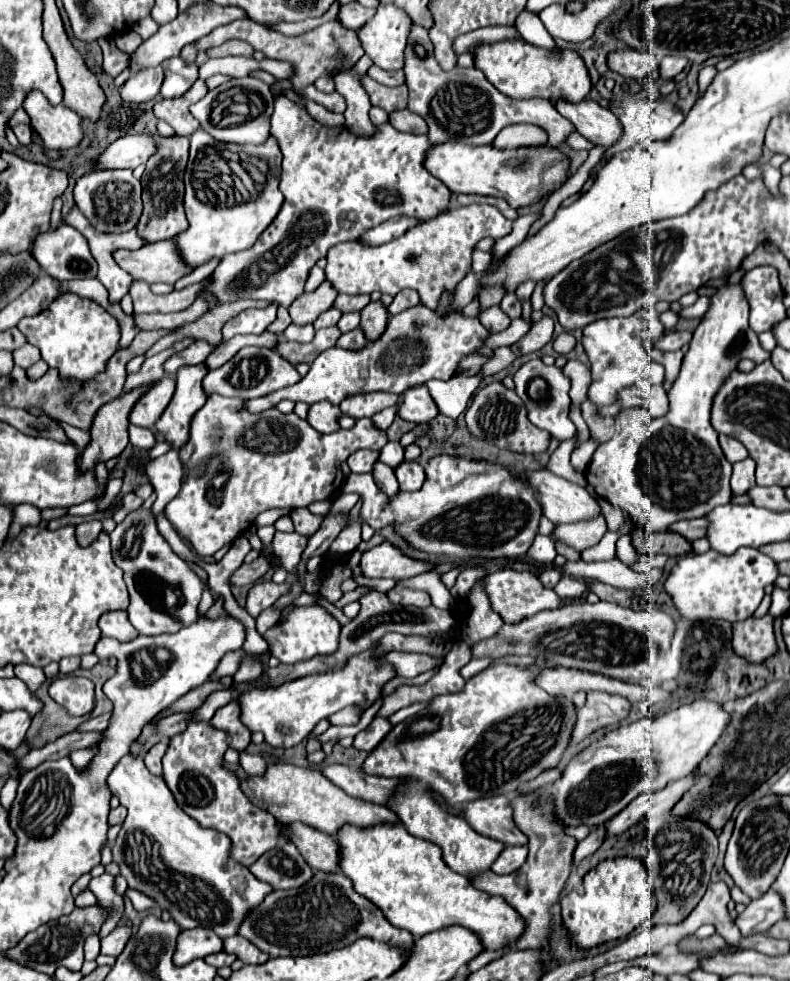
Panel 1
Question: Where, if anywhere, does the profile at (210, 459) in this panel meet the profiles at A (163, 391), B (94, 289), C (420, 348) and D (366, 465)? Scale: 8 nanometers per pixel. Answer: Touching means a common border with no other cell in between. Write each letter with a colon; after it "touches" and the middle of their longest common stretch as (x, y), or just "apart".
A: apart
B: apart
C: touches (256, 412)
D: touches (362, 449)

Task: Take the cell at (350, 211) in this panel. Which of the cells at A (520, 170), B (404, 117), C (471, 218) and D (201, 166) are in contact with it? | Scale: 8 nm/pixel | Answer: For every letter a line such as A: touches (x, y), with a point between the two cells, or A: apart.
A: touches (432, 173)
B: touches (404, 131)
C: touches (340, 243)
D: touches (280, 207)

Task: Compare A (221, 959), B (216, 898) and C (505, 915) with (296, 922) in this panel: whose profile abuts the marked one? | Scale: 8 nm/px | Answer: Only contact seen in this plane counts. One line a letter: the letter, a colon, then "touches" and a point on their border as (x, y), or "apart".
A: apart
B: touches (250, 909)
C: touches (376, 906)

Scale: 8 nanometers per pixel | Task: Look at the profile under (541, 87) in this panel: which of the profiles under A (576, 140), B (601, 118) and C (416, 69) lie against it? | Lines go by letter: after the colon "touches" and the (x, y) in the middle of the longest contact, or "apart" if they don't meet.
A: apart
B: touches (570, 100)
C: touches (506, 94)

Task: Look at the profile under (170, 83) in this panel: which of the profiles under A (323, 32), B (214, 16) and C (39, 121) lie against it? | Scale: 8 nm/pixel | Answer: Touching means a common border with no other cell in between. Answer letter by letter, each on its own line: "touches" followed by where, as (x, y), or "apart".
A: touches (186, 60)
B: touches (169, 58)
C: apart

